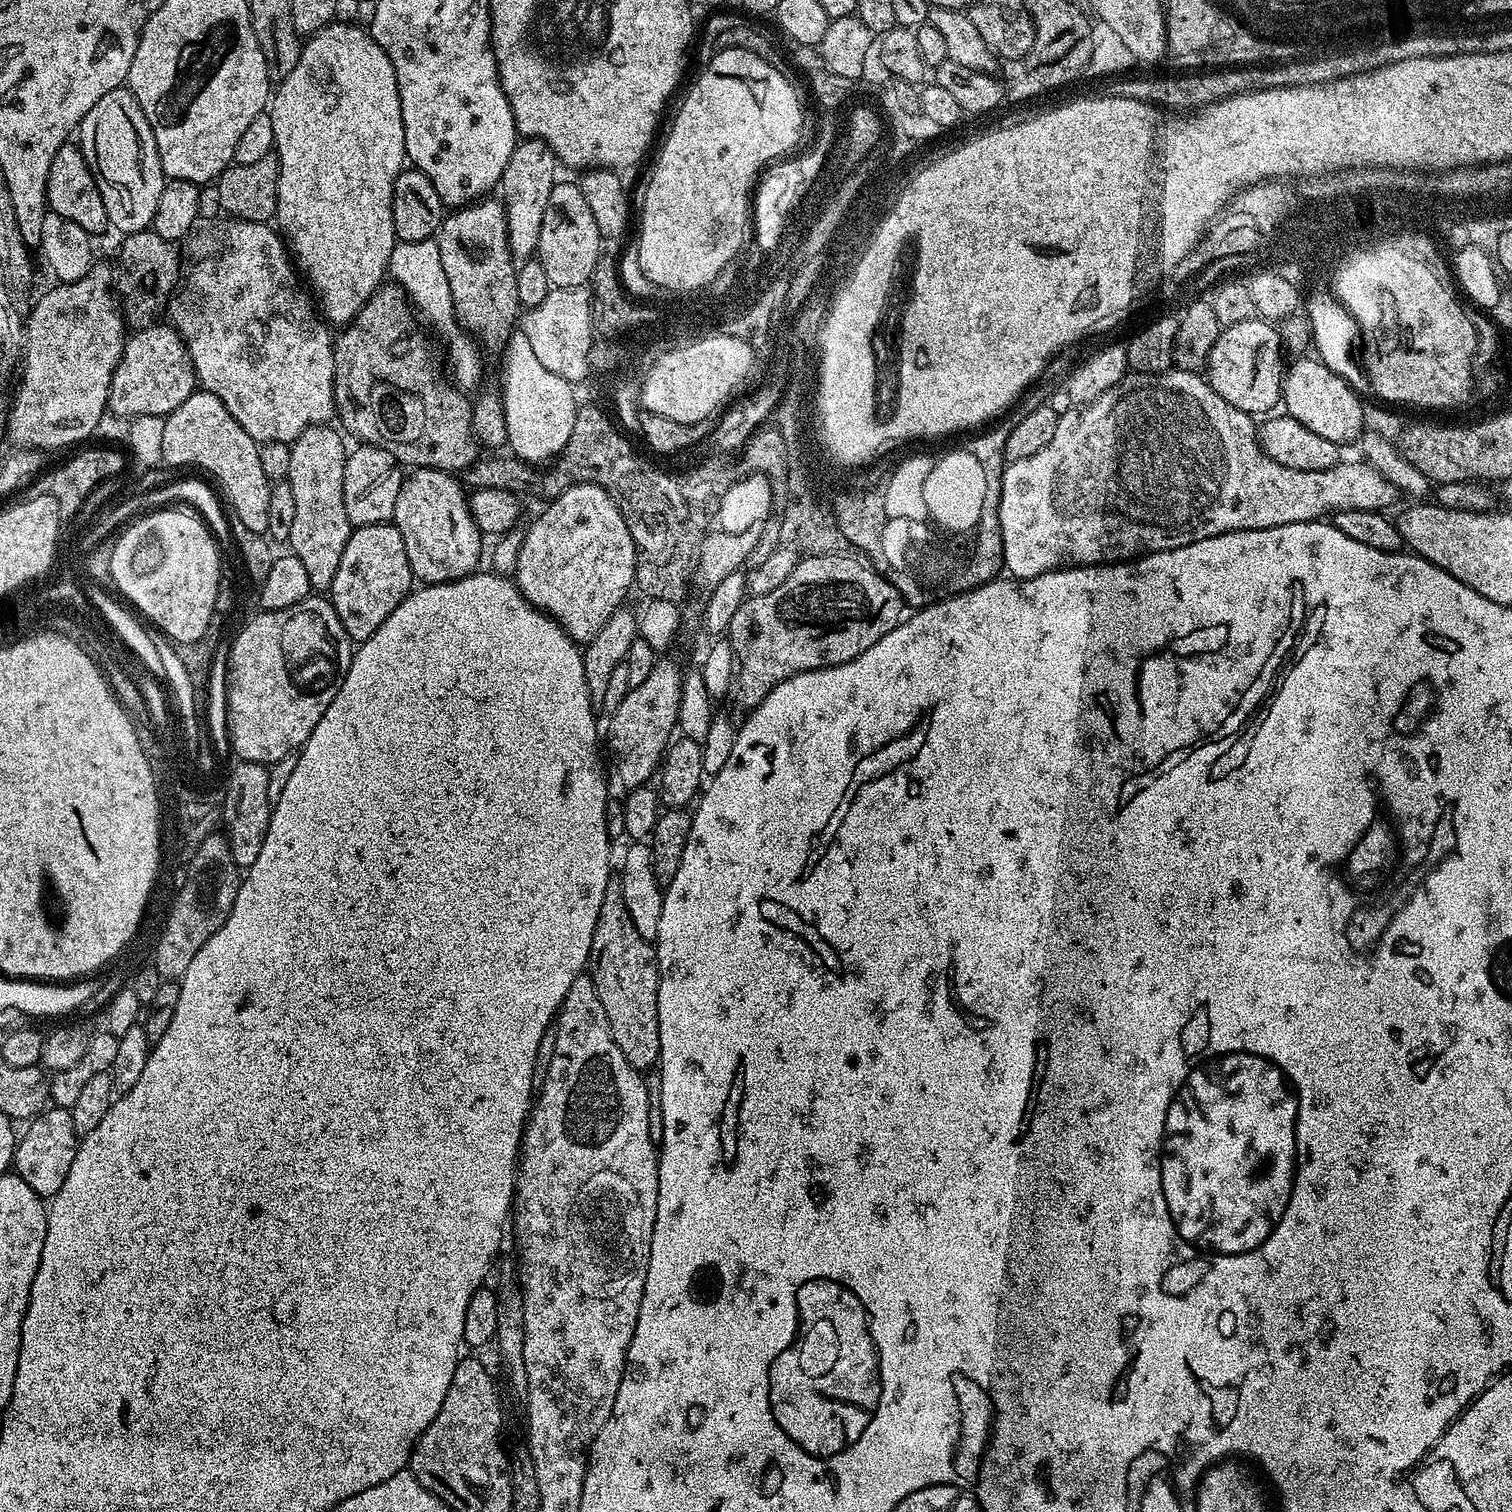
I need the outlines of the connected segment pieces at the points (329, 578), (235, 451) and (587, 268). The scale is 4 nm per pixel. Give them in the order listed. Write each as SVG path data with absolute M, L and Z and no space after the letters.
M315 424L290 445L292 453L287 483L292 485L298 510L286 544L292 547L289 548L291 555L302 562L312 591L316 594L324 594L331 589L334 574L338 574L338 562L342 562L342 550L346 550L346 542L353 529L350 518L346 518L346 502L342 502L345 437L337 432L328 424Z
M197 390L190 394L190 398L186 398L186 402L182 402L182 406L178 406L169 416L164 417L162 461L165 465L173 464L176 468L182 467L183 464L193 464L196 468L205 468L220 483L219 491L228 504L232 503L231 511L234 515L242 518L243 524L249 530L261 534L267 533L266 518L269 514L272 484L262 470L260 444L254 438L250 438L250 434L246 434L246 430L242 430L242 426L238 426L238 422L234 422L234 414L230 414L230 410L226 410L222 398L203 390Z
M558 182L550 190L550 198L546 202L546 214L542 214L542 230L538 234L538 246L534 253L535 259L540 261L542 270L546 270L549 285L554 288L587 285L594 274L594 266L600 257L601 247L602 237L598 225L594 223L594 213L590 211L586 198L582 198L579 183Z

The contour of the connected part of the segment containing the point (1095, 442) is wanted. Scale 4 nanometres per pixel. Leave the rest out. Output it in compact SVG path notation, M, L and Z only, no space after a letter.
M1173 367L1166 372L1132 372L1115 384L1106 394L1102 394L1092 404L1073 406L1070 411L1060 416L1058 426L1054 429L1054 438L1038 454L1022 458L1008 464L1004 469L1002 490L1000 491L1000 525L1002 526L1002 546L1004 547L1004 566L1009 577L1018 580L1038 578L1038 574L1054 572L1061 568L1073 566L1091 566L1094 564L1119 564L1148 555L1150 552L1165 552L1186 546L1190 542L1202 542L1202 538L1214 538L1227 532L1242 530L1262 530L1274 526L1286 526L1294 522L1320 520L1325 514L1338 510L1370 510L1379 512L1388 510L1395 502L1398 491L1370 463L1359 459L1341 462L1330 470L1290 470L1274 458L1267 456L1260 449L1258 424L1249 413L1238 410L1222 398L1200 372L1184 372Z

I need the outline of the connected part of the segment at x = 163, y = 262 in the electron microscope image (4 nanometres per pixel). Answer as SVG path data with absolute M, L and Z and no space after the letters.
M151 230L130 232L120 244L120 257L114 263L114 291L123 311L127 327L132 330L149 328L157 323L156 316L168 307L168 297L172 295L182 276L180 252L175 243L162 238Z

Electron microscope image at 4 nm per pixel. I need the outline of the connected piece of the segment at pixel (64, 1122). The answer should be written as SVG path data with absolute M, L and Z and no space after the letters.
M49 1107L27 1121L28 1129L19 1133L14 1157L14 1172L42 1198L50 1198L62 1190L66 1174L74 1162L78 1137L74 1130L72 1113L66 1108Z

